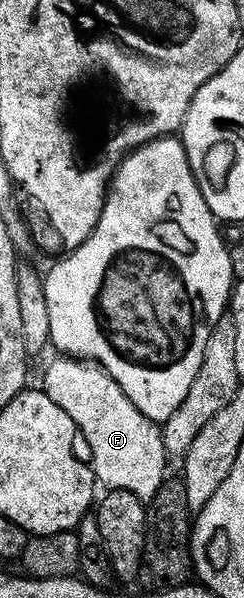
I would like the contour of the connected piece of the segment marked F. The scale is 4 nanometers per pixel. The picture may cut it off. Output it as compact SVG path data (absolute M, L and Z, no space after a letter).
M57 357L45 371L43 389L78 429L80 438L89 446L88 462L102 488L135 493L142 501L155 497L159 485L167 478L165 446L161 427L139 413L133 402L119 389L98 363L76 357Z

